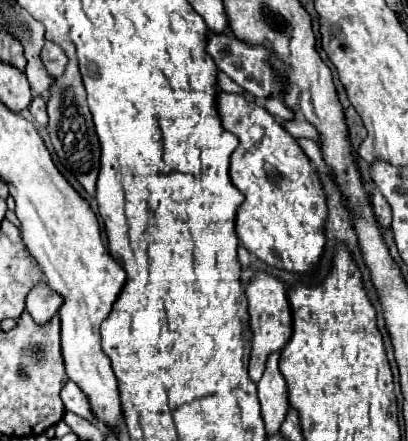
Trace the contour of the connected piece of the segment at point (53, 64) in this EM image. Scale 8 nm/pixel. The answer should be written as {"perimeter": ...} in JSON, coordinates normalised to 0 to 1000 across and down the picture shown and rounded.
{"perimeter":[[[120,91],[110,95],[110,109],[100,118],[100,136],[105,136],[105,145],[110,145],[110,154],[120,159],[125,172],[140,177],[140,172],[150,172],[159,163],[159,145],[164,145],[159,132],[164,132],[159,118],[140,100],[130,100]]]}

